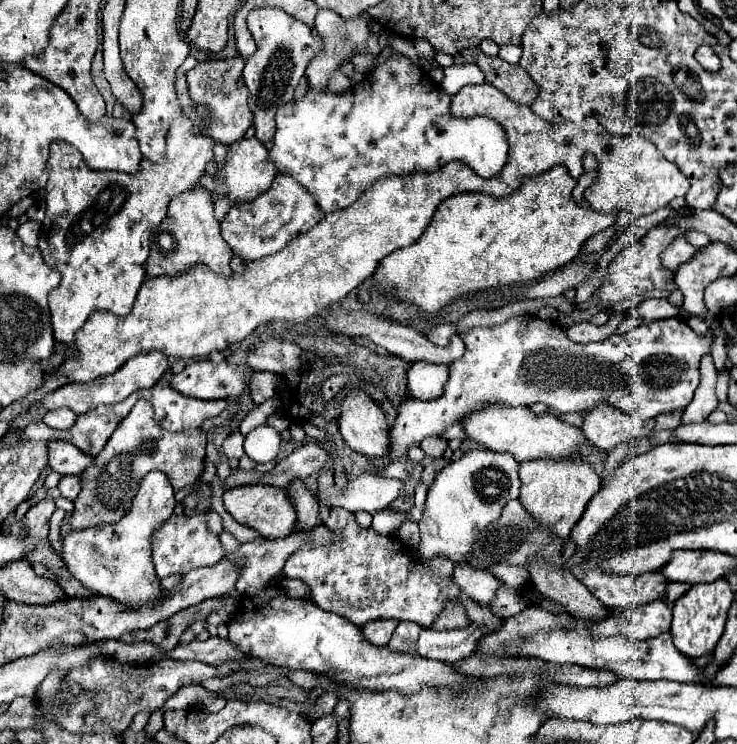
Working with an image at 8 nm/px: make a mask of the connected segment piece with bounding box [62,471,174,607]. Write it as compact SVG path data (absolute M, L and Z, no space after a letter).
M150 471L134 495L132 507L118 523L72 531L64 537L64 562L68 571L94 595L110 597L128 607L142 607L164 597L160 577L152 563L150 537L174 511L174 489L162 471Z

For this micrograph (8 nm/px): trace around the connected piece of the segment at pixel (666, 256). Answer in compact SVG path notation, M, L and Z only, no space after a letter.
M680 237L662 251L662 267L674 271L678 265L686 263L694 253L696 253L696 247L692 247L690 243L686 243L684 237Z

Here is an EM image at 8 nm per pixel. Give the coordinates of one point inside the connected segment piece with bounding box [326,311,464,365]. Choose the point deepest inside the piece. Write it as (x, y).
(405, 342)

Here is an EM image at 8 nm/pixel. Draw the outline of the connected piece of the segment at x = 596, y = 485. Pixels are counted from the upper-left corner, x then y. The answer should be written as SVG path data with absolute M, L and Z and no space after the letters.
M536 459L522 463L520 481L520 503L524 505L524 509L560 539L566 539L570 535L588 501L600 489L600 477L586 461L580 459Z

